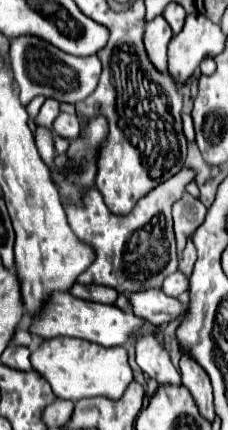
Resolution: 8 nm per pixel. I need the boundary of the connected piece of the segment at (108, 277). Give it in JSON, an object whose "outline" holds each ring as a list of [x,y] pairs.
{"outline":[[[182,168],[180,174],[174,174],[170,180],[160,182],[154,190],[150,190],[140,202],[136,202],[134,210],[126,216],[116,216],[108,210],[104,204],[104,198],[98,188],[92,186],[92,190],[84,190],[80,196],[80,204],[62,198],[64,212],[68,216],[70,228],[76,232],[76,236],[96,250],[94,264],[84,270],[76,282],[78,284],[102,284],[110,286],[120,294],[128,292],[140,292],[148,288],[160,288],[162,280],[178,270],[178,252],[176,252],[176,240],[172,230],[172,204],[186,192],[186,184],[194,180],[194,172],[188,168]]]}

